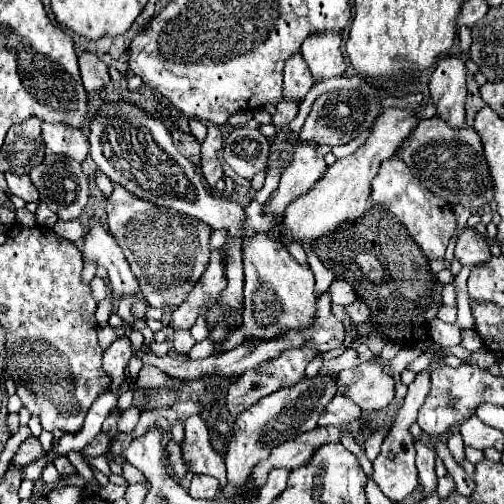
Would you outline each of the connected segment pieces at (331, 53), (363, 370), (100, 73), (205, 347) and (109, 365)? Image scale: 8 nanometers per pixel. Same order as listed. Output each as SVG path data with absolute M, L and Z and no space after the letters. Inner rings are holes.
M321 31L319 35L309 35L303 41L301 53L315 83L343 75L347 69L341 53L341 31Z
M371 361L359 369L345 369L337 379L339 395L349 397L363 411L379 411L391 405L395 397L395 379L383 371L381 363Z
M79 53L79 73L87 93L95 93L111 81L107 65L95 53Z
M205 339L205 341L201 341L201 343L195 343L195 347L187 353L187 357L191 357L191 359L203 359L203 357L209 357L211 351L215 349L213 345L215 345L215 343L209 341L209 339Z
M125 337L113 341L113 343L105 349L105 353L103 353L103 369L105 369L105 371L111 375L111 379L113 379L111 391L117 389L117 387L125 381L125 367L127 367L127 363L129 363L131 355L133 355L133 353L131 353L131 343L129 343Z

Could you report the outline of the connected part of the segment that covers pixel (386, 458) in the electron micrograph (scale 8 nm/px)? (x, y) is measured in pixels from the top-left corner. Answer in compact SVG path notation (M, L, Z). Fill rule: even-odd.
M417 373L417 379L409 385L407 397L403 401L403 405L397 411L397 417L393 421L393 427L389 431L389 435L385 437L383 445L381 445L381 453L379 459L373 461L373 475L371 479L379 485L379 489L383 491L385 497L389 497L391 501L401 501L405 499L415 487L417 487L417 467L415 467L415 447L413 447L413 437L409 433L409 425L415 421L415 415L419 411L419 407L423 405L427 393L429 393L429 373Z

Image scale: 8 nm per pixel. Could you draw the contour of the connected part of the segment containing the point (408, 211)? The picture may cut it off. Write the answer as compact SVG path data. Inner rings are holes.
M393 157L381 165L377 177L373 179L371 201L383 203L407 227L409 235L417 241L417 245L421 247L429 261L443 259L445 249L457 227L457 215L451 211L447 203L443 203L443 199L435 197L429 189L425 189L401 159Z

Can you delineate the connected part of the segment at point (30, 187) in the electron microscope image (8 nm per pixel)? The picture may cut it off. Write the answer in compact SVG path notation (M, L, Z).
M11 171L5 173L5 179L7 179L7 185L9 185L9 191L17 197L23 197L27 203L31 201L39 201L39 193L35 189L35 185L31 183L31 177L29 175L13 175Z

